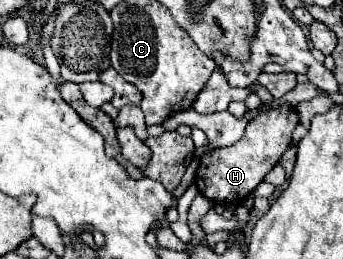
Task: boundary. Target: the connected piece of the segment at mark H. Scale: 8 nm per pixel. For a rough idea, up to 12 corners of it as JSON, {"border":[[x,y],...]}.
{"border":[[286,103],[248,121],[230,147],[206,151],[198,191],[240,203],[292,141]]}

